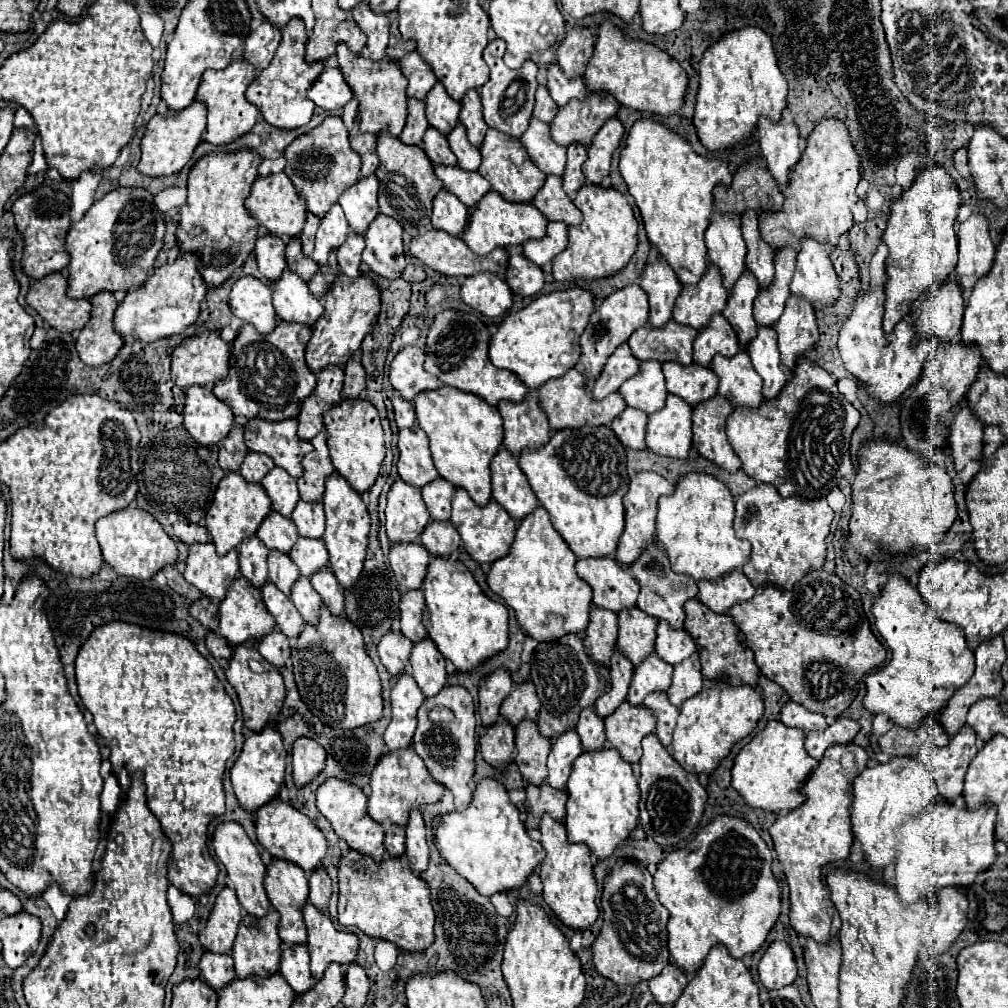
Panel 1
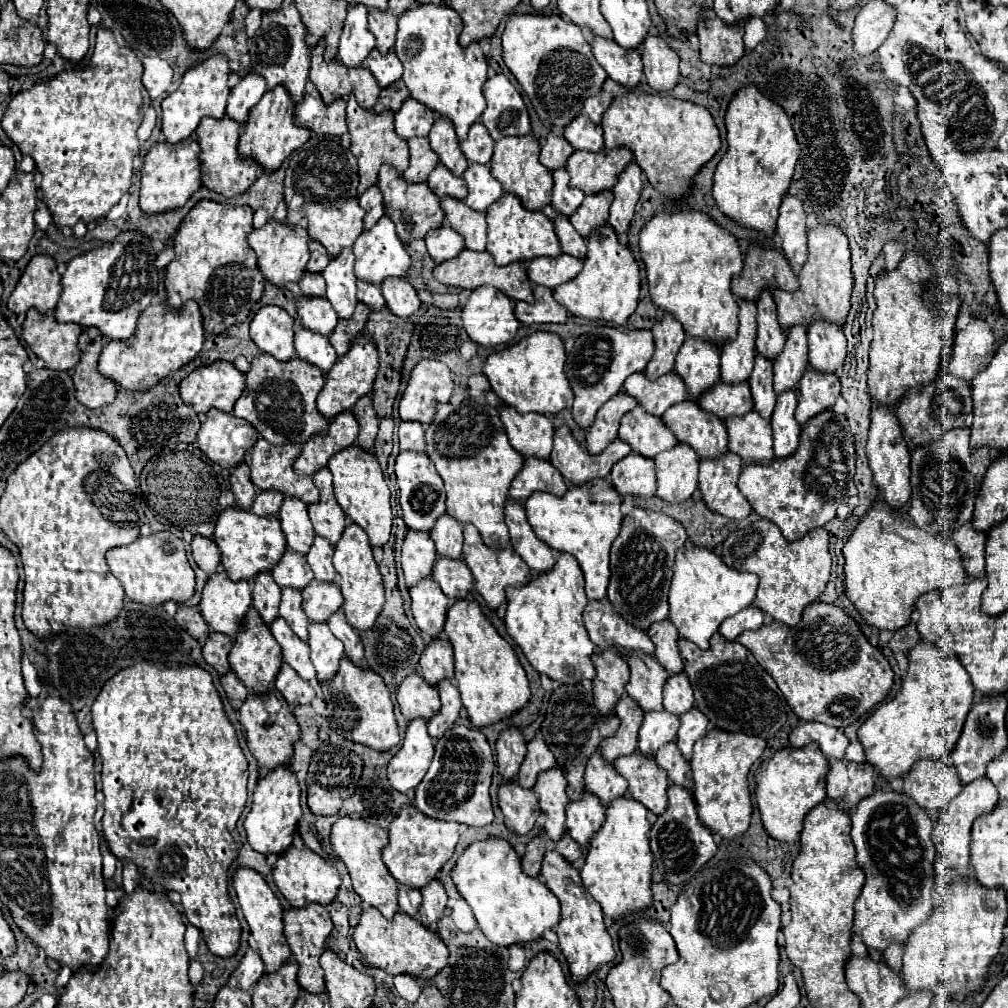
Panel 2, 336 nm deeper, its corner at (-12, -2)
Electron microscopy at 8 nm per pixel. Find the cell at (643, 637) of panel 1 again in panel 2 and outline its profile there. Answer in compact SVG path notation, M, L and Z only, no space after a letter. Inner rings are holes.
M630 654L630 680L626 692L642 706L642 710L662 710L662 686L668 680L666 670L658 666L652 654Z

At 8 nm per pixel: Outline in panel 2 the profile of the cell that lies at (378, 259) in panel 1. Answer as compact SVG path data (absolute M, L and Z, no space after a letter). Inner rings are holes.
M386 278L386 282L382 282L380 288L386 298L386 306L392 314L400 318L408 318L422 306L414 286L406 278Z

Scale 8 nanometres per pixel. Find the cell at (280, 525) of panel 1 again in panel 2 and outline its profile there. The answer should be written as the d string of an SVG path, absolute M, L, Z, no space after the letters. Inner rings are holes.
M286 550L284 556L282 556L282 562L278 562L278 566L274 566L274 570L270 570L276 584L280 588L298 588L302 590L312 578L312 570L306 562L306 556L304 554L294 554L294 550Z

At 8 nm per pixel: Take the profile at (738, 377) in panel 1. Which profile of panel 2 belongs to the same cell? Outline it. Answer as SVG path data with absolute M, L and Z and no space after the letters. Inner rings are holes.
M756 410L746 412L744 418L726 418L726 428L728 428L728 448L736 454L742 456L742 462L770 462L774 458L772 450L772 430L770 422L762 418Z

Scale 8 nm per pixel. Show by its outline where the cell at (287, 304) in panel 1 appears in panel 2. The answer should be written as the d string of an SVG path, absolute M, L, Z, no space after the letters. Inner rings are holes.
M300 326L294 334L294 346L296 346L296 356L318 366L322 372L328 372L332 364L336 362L336 352L330 346L328 336L318 334L314 330L306 330Z

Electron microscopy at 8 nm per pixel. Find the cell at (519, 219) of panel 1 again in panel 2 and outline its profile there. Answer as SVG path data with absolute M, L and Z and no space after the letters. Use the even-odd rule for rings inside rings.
M502 194L502 198L498 198L498 202L494 202L486 212L486 220L488 220L486 250L492 254L498 266L506 266L510 262L530 262L532 258L538 258L538 256L562 254L552 220L542 210L540 212L526 210L520 204L520 198L514 194Z

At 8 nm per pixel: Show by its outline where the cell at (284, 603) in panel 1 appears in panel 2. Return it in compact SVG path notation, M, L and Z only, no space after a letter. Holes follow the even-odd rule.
M276 618L270 624L270 630L276 638L276 642L282 646L282 658L286 664L290 664L300 678L304 680L312 680L314 674L314 664L310 662L310 646L308 642L302 642L288 626L288 622L284 618Z

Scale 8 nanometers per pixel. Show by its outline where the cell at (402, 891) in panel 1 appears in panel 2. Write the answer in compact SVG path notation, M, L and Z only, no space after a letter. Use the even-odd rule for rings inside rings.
M372 906L366 908L360 916L358 926L354 928L352 938L366 964L384 968L390 974L410 974L418 978L432 978L448 962L448 948L440 940L438 932L426 930L416 918L410 918L408 914L402 914L402 912L396 912L392 920L386 920Z

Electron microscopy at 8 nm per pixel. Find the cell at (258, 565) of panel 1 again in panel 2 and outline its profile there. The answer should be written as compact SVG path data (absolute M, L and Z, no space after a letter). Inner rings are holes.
M262 572L254 578L252 598L262 620L270 624L278 616L278 606L280 606L280 586L274 582L270 572Z

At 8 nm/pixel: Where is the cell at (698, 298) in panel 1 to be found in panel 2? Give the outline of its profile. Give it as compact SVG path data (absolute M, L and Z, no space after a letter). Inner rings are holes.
M686 338L674 370L682 376L690 390L690 398L696 400L706 388L720 380L720 348L706 338Z

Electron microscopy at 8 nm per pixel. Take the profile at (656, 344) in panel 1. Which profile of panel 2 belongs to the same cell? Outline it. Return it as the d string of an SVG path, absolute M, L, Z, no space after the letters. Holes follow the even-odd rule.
M674 370L656 380L650 380L644 376L644 372L638 372L626 378L624 390L630 396L638 398L646 412L656 416L662 416L672 404L690 398L688 390L684 388L684 382L678 378L678 374L674 374Z

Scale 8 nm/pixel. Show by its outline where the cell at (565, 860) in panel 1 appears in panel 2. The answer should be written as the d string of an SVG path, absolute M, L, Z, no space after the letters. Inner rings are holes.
M546 852L544 854L542 876L546 878L546 886L560 900L560 922L556 926L558 944L560 944L562 954L566 956L566 960L570 964L572 978L576 982L580 982L590 972L594 972L600 964L612 962L614 956L616 956L614 946L612 946L612 938L610 938L610 934L606 930L606 924L604 924L602 908L598 906L598 902L594 898L590 898L590 894L582 886L578 868L568 864L566 858L562 858L560 854L556 854L556 852Z

